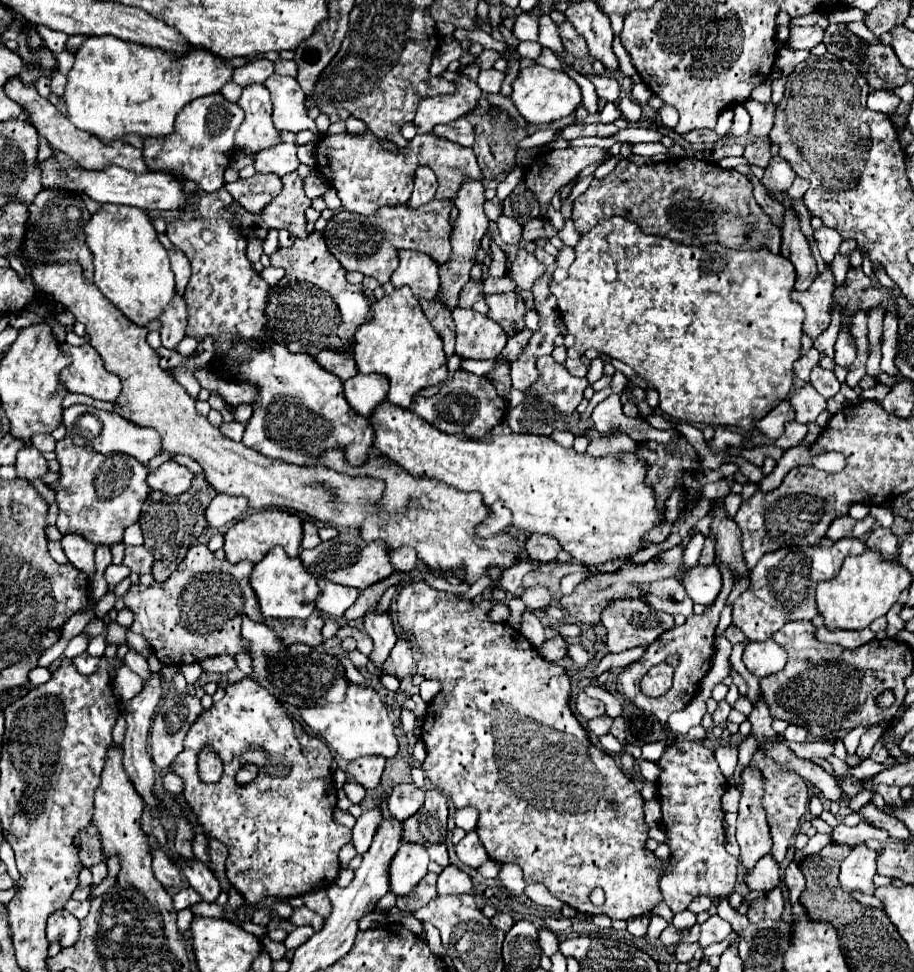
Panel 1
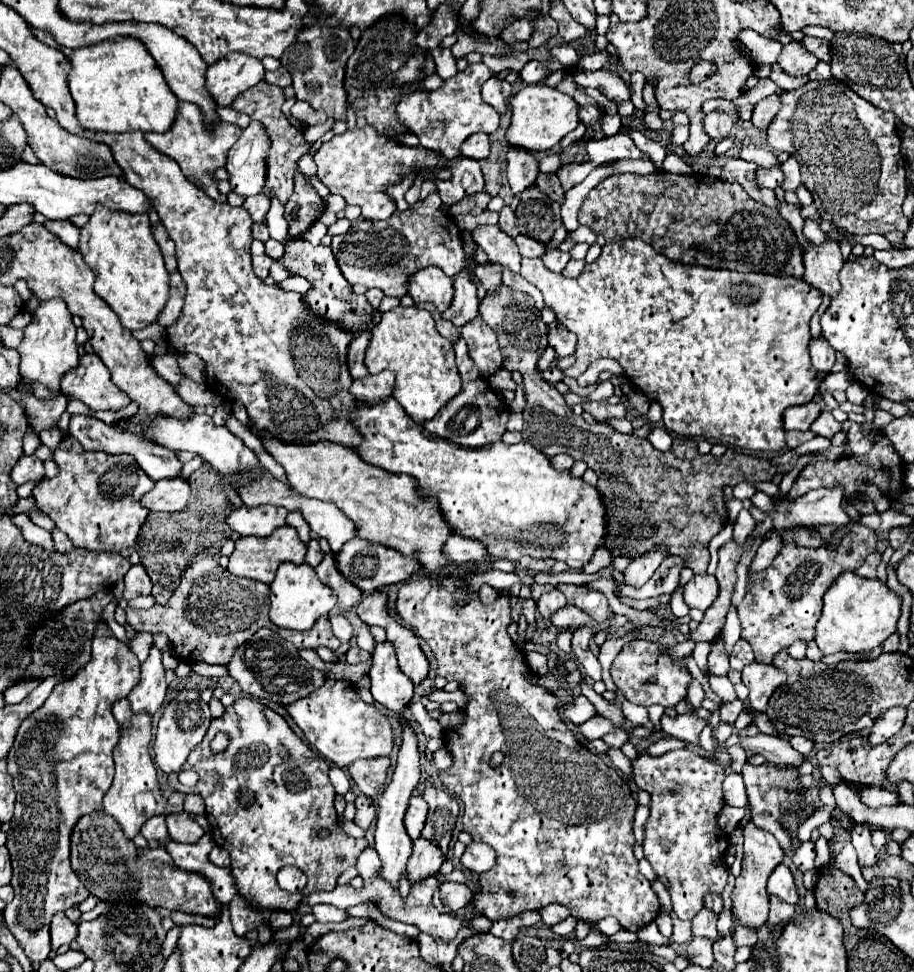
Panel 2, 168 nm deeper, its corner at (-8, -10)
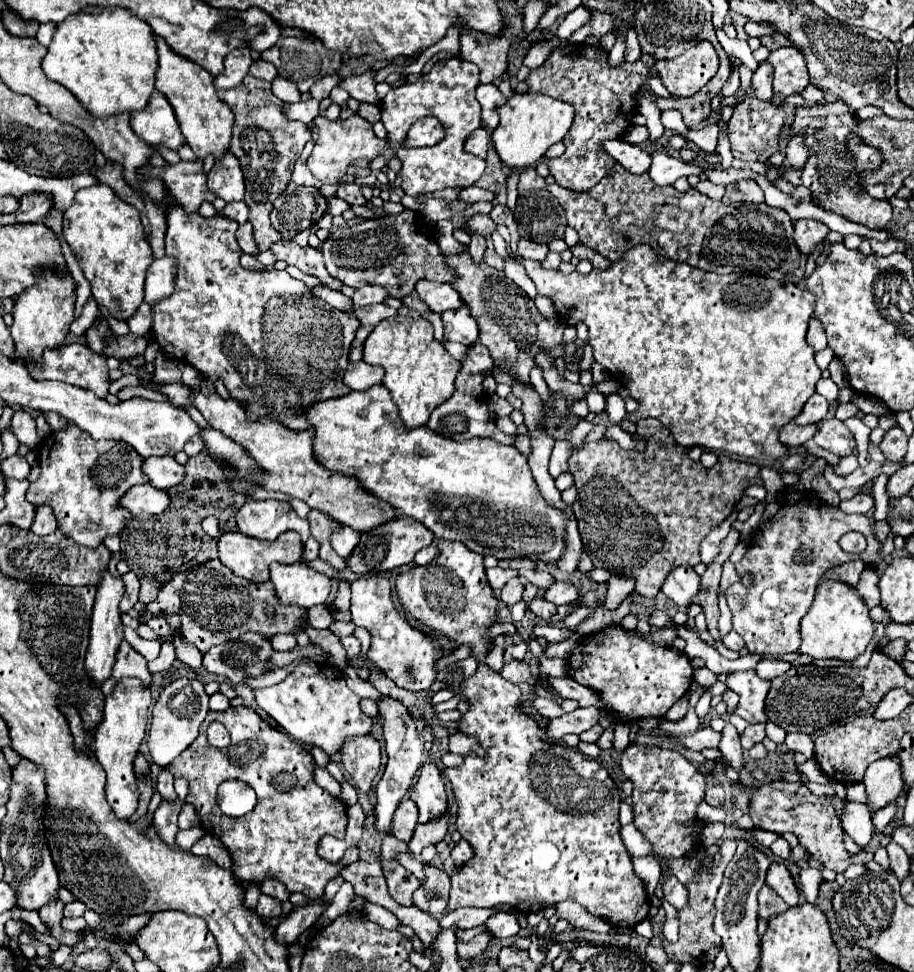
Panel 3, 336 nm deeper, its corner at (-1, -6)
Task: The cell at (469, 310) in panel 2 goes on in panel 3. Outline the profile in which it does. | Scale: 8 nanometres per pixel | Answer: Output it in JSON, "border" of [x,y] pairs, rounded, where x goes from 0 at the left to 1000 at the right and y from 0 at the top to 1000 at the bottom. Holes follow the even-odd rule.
{"border":[[[507,312],[498,320],[485,320],[482,330],[487,336],[487,347],[491,351],[502,351],[507,355],[518,355],[522,351],[524,338],[520,328],[515,328],[515,322],[511,320],[511,312]]]}

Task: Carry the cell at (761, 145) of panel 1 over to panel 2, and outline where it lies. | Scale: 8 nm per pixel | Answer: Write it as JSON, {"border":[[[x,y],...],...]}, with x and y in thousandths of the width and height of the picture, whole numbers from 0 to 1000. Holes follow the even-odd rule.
{"border":[[[842,172],[842,174],[829,174],[827,176],[827,188],[829,192],[838,192],[838,194],[849,194],[856,190],[856,176],[851,172]]]}

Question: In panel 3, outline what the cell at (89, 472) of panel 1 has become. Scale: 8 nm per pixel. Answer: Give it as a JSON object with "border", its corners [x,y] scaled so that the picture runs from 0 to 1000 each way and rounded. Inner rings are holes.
{"border":[[[75,437],[71,443],[60,443],[56,445],[56,450],[47,452],[40,468],[45,478],[45,491],[32,499],[30,515],[36,520],[54,520],[62,532],[69,550],[93,563],[108,563],[115,552],[130,550],[137,544],[143,528],[132,522],[130,515],[146,499],[154,499],[161,495],[161,489],[154,485],[156,470],[143,458],[130,454],[104,454],[93,443]]]}

